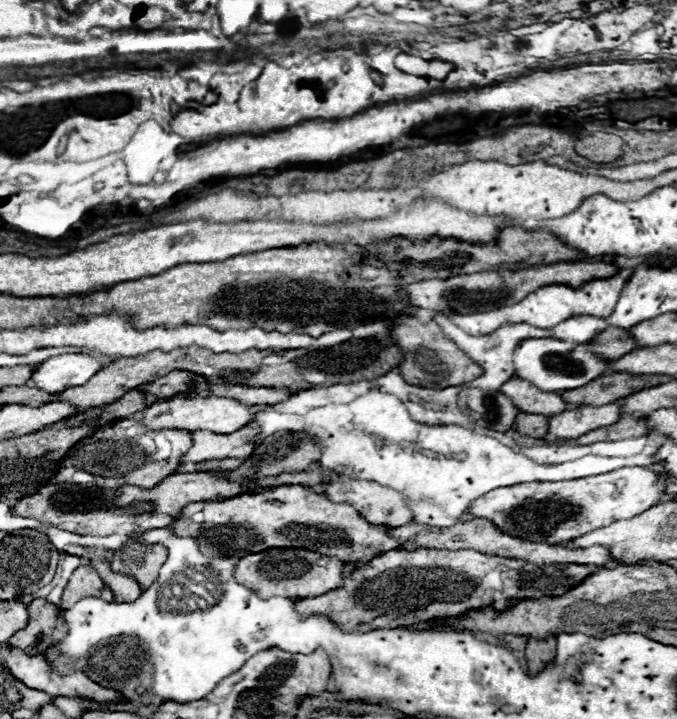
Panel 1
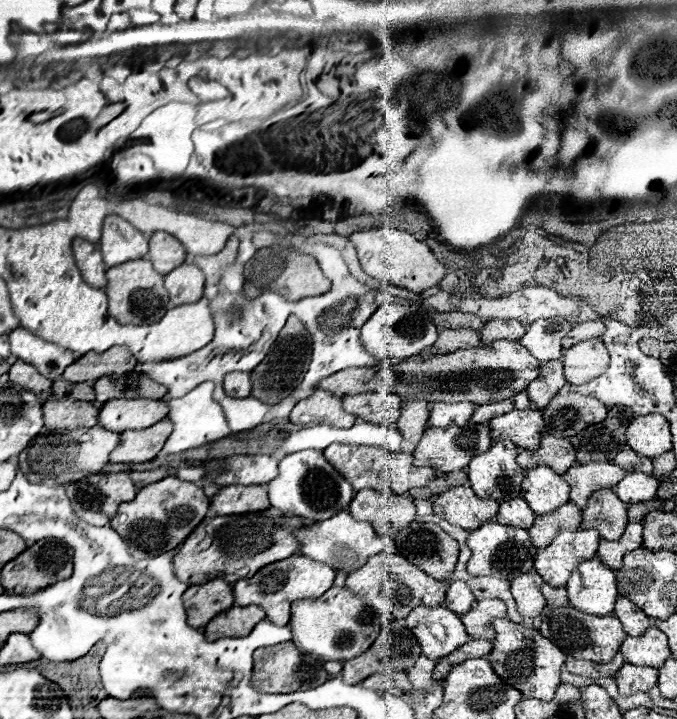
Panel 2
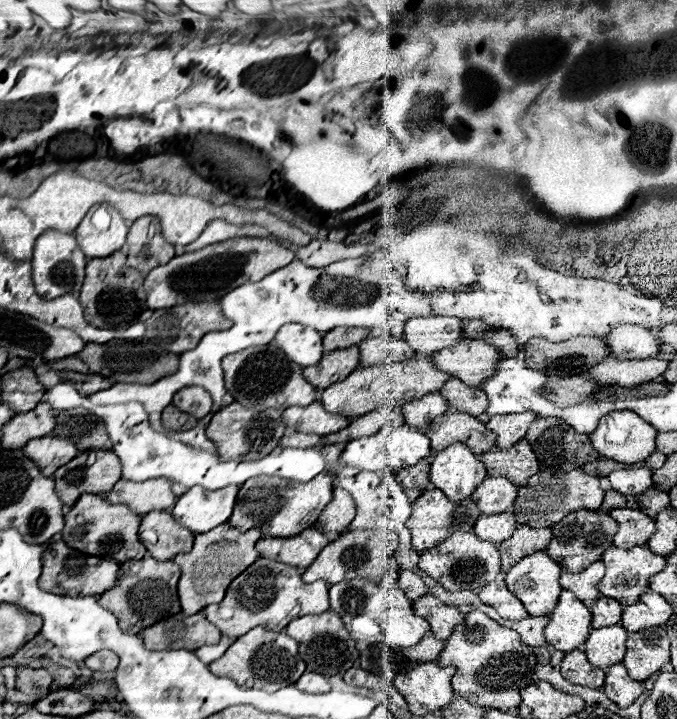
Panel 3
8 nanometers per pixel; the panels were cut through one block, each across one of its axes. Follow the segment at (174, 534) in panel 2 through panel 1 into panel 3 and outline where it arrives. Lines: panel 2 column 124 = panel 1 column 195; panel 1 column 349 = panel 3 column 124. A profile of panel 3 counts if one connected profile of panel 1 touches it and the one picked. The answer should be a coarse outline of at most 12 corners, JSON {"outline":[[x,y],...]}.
{"outline":[[82,494],[62,540],[106,560],[140,560],[138,514]]}

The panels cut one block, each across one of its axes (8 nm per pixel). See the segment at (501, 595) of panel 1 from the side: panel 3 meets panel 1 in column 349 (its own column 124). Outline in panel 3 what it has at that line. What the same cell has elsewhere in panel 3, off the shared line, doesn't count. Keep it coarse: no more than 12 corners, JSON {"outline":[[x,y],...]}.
{"outline":[[154,558],[124,562],[98,602],[120,628],[180,612],[180,568]]}

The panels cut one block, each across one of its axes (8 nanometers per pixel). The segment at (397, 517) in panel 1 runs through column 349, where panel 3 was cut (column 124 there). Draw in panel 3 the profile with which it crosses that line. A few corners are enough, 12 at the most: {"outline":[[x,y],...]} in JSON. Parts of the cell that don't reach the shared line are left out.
{"outline":[[168,478],[120,480],[106,496],[136,514],[176,502]]}

